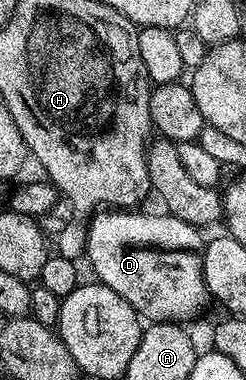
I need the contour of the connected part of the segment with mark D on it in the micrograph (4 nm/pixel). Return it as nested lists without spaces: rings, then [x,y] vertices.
[[[98,211],[93,214],[94,222],[89,222],[88,228],[90,234],[88,235],[88,243],[86,244],[85,256],[90,257],[90,265],[94,268],[94,273],[101,284],[106,285],[112,291],[116,291],[116,295],[120,295],[120,299],[124,299],[132,308],[138,312],[139,318],[145,319],[150,323],[157,323],[160,321],[173,321],[175,323],[187,323],[208,302],[208,294],[206,291],[206,280],[202,274],[202,250],[204,248],[204,237],[201,237],[199,230],[195,226],[184,223],[178,217],[171,217],[169,215],[161,215],[157,217],[156,214],[138,213],[142,211]]]

